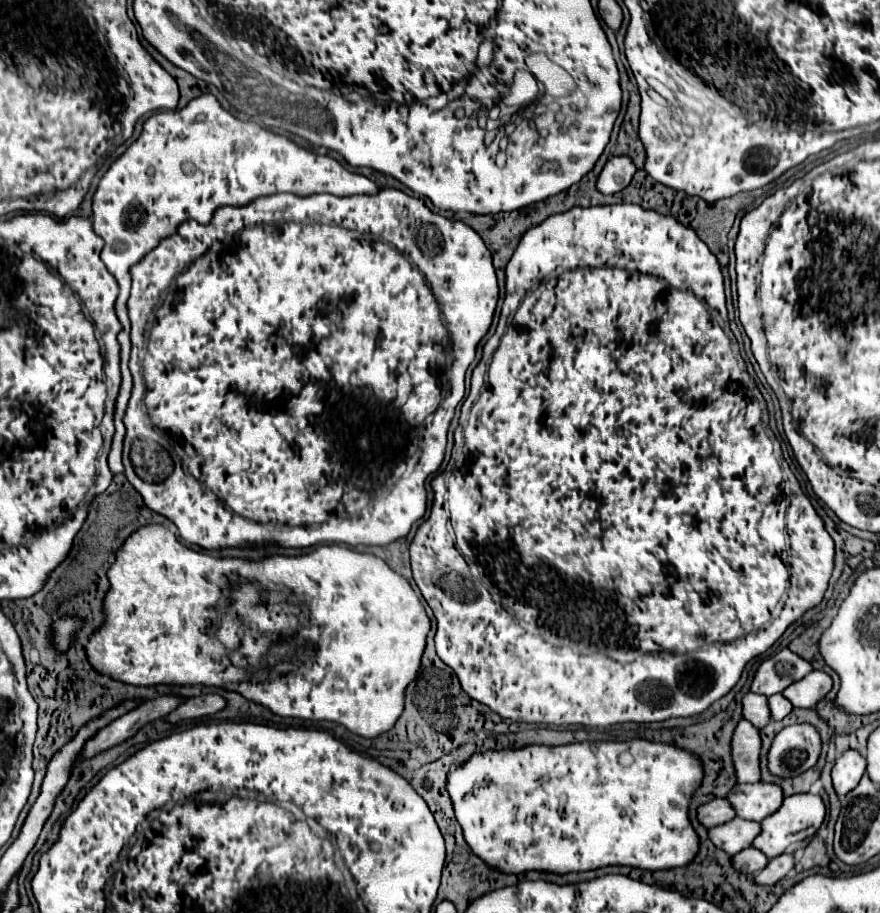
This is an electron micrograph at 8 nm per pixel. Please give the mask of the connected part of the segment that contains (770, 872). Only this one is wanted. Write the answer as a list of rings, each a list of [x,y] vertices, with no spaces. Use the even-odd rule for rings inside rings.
[[[782,854],[782,856],[776,856],[768,862],[768,866],[756,876],[756,882],[758,884],[776,884],[778,880],[782,880],[796,864],[796,858],[794,854]]]

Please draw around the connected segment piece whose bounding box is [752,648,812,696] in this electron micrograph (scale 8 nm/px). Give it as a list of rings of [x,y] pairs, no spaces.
[[[786,648],[760,664],[752,682],[752,692],[764,694],[764,696],[784,692],[784,688],[800,680],[810,670],[812,670],[812,664],[808,660],[804,660],[802,656]]]

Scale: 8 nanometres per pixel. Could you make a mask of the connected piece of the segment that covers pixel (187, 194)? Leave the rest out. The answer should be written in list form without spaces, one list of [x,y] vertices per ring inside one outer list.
[[[212,94],[194,98],[182,110],[168,110],[154,114],[144,122],[140,138],[110,166],[98,184],[92,210],[96,214],[94,232],[106,242],[102,262],[116,278],[120,294],[116,300],[116,314],[122,324],[120,368],[122,384],[116,398],[114,412],[114,440],[108,454],[108,466],[114,474],[124,472],[122,440],[124,440],[124,410],[128,406],[132,376],[128,370],[130,358],[130,320],[126,300],[130,296],[130,266],[142,260],[158,242],[176,232],[186,220],[208,224],[218,206],[244,206],[260,196],[290,192],[298,196],[328,192],[334,196],[374,194],[378,188],[362,174],[348,172],[330,156],[308,152],[254,122],[242,122],[226,112]]]

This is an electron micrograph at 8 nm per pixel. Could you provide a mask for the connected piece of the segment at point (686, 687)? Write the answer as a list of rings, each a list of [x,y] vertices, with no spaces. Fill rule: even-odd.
[[[612,204],[612,206],[588,206],[588,208],[580,208],[580,206],[578,206],[578,208],[572,208],[572,210],[568,210],[568,212],[562,212],[562,214],[556,214],[556,216],[550,216],[550,218],[546,218],[546,220],[544,220],[544,222],[542,222],[542,224],[538,224],[538,226],[534,226],[534,228],[530,228],[530,230],[528,230],[528,232],[526,232],[526,234],[524,234],[524,236],[522,236],[522,240],[520,240],[520,244],[518,244],[518,248],[516,248],[516,252],[514,252],[514,256],[512,256],[512,258],[510,258],[510,262],[508,262],[508,266],[506,266],[506,300],[504,300],[504,306],[502,306],[502,314],[500,314],[500,328],[502,328],[502,326],[504,326],[504,332],[502,332],[502,334],[496,334],[496,336],[494,336],[494,338],[490,338],[490,340],[488,340],[488,342],[486,342],[486,346],[484,346],[484,352],[492,352],[492,356],[490,356],[490,364],[488,364],[488,380],[486,380],[486,382],[484,382],[484,384],[482,384],[482,392],[480,392],[480,396],[478,396],[478,400],[476,400],[476,402],[474,402],[474,406],[472,406],[472,410],[470,410],[470,418],[468,418],[468,426],[466,426],[466,428],[464,428],[464,448],[466,448],[466,452],[464,452],[464,454],[466,454],[466,460],[464,460],[464,464],[462,464],[462,466],[458,466],[458,478],[454,478],[454,476],[452,476],[452,478],[446,478],[446,480],[444,480],[444,482],[446,482],[446,484],[444,484],[444,486],[446,486],[446,492],[448,492],[448,500],[444,500],[444,498],[446,498],[446,496],[444,496],[444,490],[442,490],[442,488],[444,488],[444,486],[442,486],[442,474],[440,474],[440,476],[436,476],[436,478],[434,478],[434,480],[432,480],[432,488],[434,488],[434,504],[432,504],[432,510],[430,510],[430,518],[428,518],[428,520],[424,520],[424,522],[422,522],[422,526],[420,526],[420,528],[418,528],[418,530],[416,530],[416,536],[414,536],[414,540],[412,540],[412,544],[410,544],[410,562],[412,562],[412,575],[413,575],[413,579],[414,579],[414,582],[416,582],[416,584],[418,584],[418,588],[420,588],[420,592],[422,592],[422,596],[424,596],[424,600],[426,600],[426,602],[428,602],[428,606],[430,606],[430,608],[432,608],[432,612],[434,612],[434,618],[436,618],[436,622],[438,622],[438,630],[436,630],[436,636],[434,636],[434,642],[436,642],[436,652],[438,652],[438,656],[440,656],[440,660],[442,660],[442,662],[446,662],[446,664],[448,664],[448,666],[450,666],[450,668],[452,668],[452,670],[454,670],[454,672],[456,672],[456,676],[458,676],[458,680],[460,680],[460,684],[462,684],[462,690],[464,690],[464,692],[466,692],[466,694],[468,694],[468,696],[470,696],[470,698],[476,698],[476,700],[478,700],[478,702],[482,702],[482,704],[486,704],[486,706],[488,706],[488,708],[492,708],[492,710],[494,710],[494,712],[498,712],[498,714],[500,714],[500,716],[504,716],[504,718],[510,718],[510,720],[516,720],[516,722],[534,722],[534,724],[544,724],[544,725],[554,725],[554,726],[571,726],[571,725],[574,725],[574,726],[583,726],[583,727],[585,727],[585,728],[589,728],[589,729],[592,729],[592,728],[595,728],[595,729],[599,729],[599,730],[600,730],[600,729],[605,729],[605,728],[607,728],[607,727],[610,727],[610,726],[612,726],[612,725],[615,725],[615,724],[624,724],[624,723],[627,723],[627,722],[635,722],[635,723],[651,723],[651,722],[662,722],[662,720],[668,720],[668,718],[678,718],[678,716],[696,716],[696,714],[702,714],[702,712],[704,712],[704,710],[706,710],[706,708],[708,708],[708,706],[710,706],[710,704],[712,704],[712,702],[716,702],[716,700],[720,700],[720,698],[722,698],[722,696],[726,696],[726,694],[728,694],[728,692],[730,692],[730,690],[732,690],[732,688],[734,688],[734,686],[736,686],[736,682],[738,682],[738,680],[740,680],[740,676],[742,676],[742,672],[744,672],[744,666],[746,666],[746,664],[748,664],[748,662],[750,662],[750,660],[752,660],[752,658],[756,658],[756,656],[758,656],[758,654],[764,654],[764,652],[766,652],[766,650],[768,650],[768,648],[770,648],[770,646],[772,646],[772,644],[774,644],[774,642],[776,642],[776,640],[778,640],[778,638],[780,638],[780,636],[782,636],[782,634],[784,634],[784,632],[786,632],[786,628],[788,628],[788,626],[790,626],[790,624],[794,624],[794,622],[796,622],[796,620],[800,620],[800,618],[802,618],[802,616],[804,616],[804,614],[806,614],[806,612],[808,612],[808,610],[810,610],[810,608],[814,608],[814,606],[818,606],[818,604],[820,604],[820,602],[822,602],[822,598],[824,598],[824,592],[826,592],[826,588],[828,588],[828,580],[830,580],[830,574],[832,574],[832,566],[834,566],[834,540],[832,540],[832,538],[830,538],[830,534],[828,534],[828,532],[826,532],[826,528],[824,528],[824,522],[822,522],[822,518],[820,518],[820,516],[818,516],[818,514],[816,514],[816,510],[814,510],[814,506],[812,506],[812,502],[810,502],[810,500],[808,500],[808,498],[806,498],[806,494],[804,494],[804,492],[802,492],[802,490],[800,490],[800,484],[798,484],[798,480],[796,480],[796,478],[794,478],[794,476],[788,476],[788,478],[784,478],[784,472],[782,472],[782,466],[780,466],[780,462],[778,462],[778,460],[776,460],[776,456],[774,456],[774,452],[772,452],[772,446],[780,446],[780,443],[779,443],[779,441],[778,441],[778,440],[777,440],[777,438],[776,438],[776,437],[775,437],[775,435],[774,435],[774,434],[772,434],[772,430],[771,430],[771,429],[770,429],[770,427],[769,427],[769,420],[768,420],[768,418],[767,418],[767,417],[768,417],[768,416],[767,416],[767,414],[766,414],[766,412],[763,412],[763,411],[762,411],[762,410],[764,410],[764,408],[766,408],[766,404],[764,404],[764,398],[762,398],[762,394],[760,394],[760,392],[758,392],[758,388],[756,388],[756,382],[754,382],[754,380],[752,380],[752,378],[750,378],[750,374],[748,374],[748,372],[746,372],[746,364],[745,364],[745,362],[744,362],[744,360],[743,360],[743,359],[742,359],[742,357],[741,357],[741,355],[740,355],[740,351],[739,351],[739,347],[738,347],[738,343],[737,343],[737,340],[736,340],[736,338],[735,338],[735,336],[734,336],[734,334],[733,334],[733,333],[732,333],[732,332],[731,332],[731,330],[730,330],[730,327],[729,327],[729,320],[728,320],[728,310],[727,310],[727,306],[726,306],[726,296],[725,296],[725,291],[724,291],[724,278],[722,278],[722,270],[720,270],[720,264],[718,264],[718,260],[716,260],[716,256],[714,256],[714,254],[712,254],[712,252],[710,252],[710,250],[708,250],[708,246],[706,246],[706,244],[704,244],[704,242],[702,242],[702,240],[700,240],[700,238],[698,238],[698,234],[696,234],[696,232],[694,232],[694,230],[692,230],[692,228],[688,228],[688,226],[684,226],[684,224],[680,224],[680,222],[678,222],[678,220],[676,220],[676,218],[672,218],[672,216],[662,216],[662,214],[658,214],[658,212],[656,212],[656,210],[644,210],[644,208],[642,208],[642,206],[638,206],[638,204]],[[448,510],[450,510],[450,524],[452,524],[452,528],[454,528],[454,532],[456,532],[456,542],[454,542],[454,532],[452,532],[452,528],[450,528],[450,524],[448,524]],[[548,638],[558,638],[558,640],[566,640],[566,642],[568,642],[568,644],[570,644],[570,646],[574,646],[574,650],[578,650],[578,652],[574,652],[574,650],[572,650],[572,648],[570,648],[570,646],[568,646],[568,644],[556,644],[556,640],[548,640]],[[652,678],[656,678],[656,682],[654,682],[654,688],[642,688],[642,686],[644,686],[644,684],[648,684],[648,682],[646,682],[646,680],[652,680]]]

